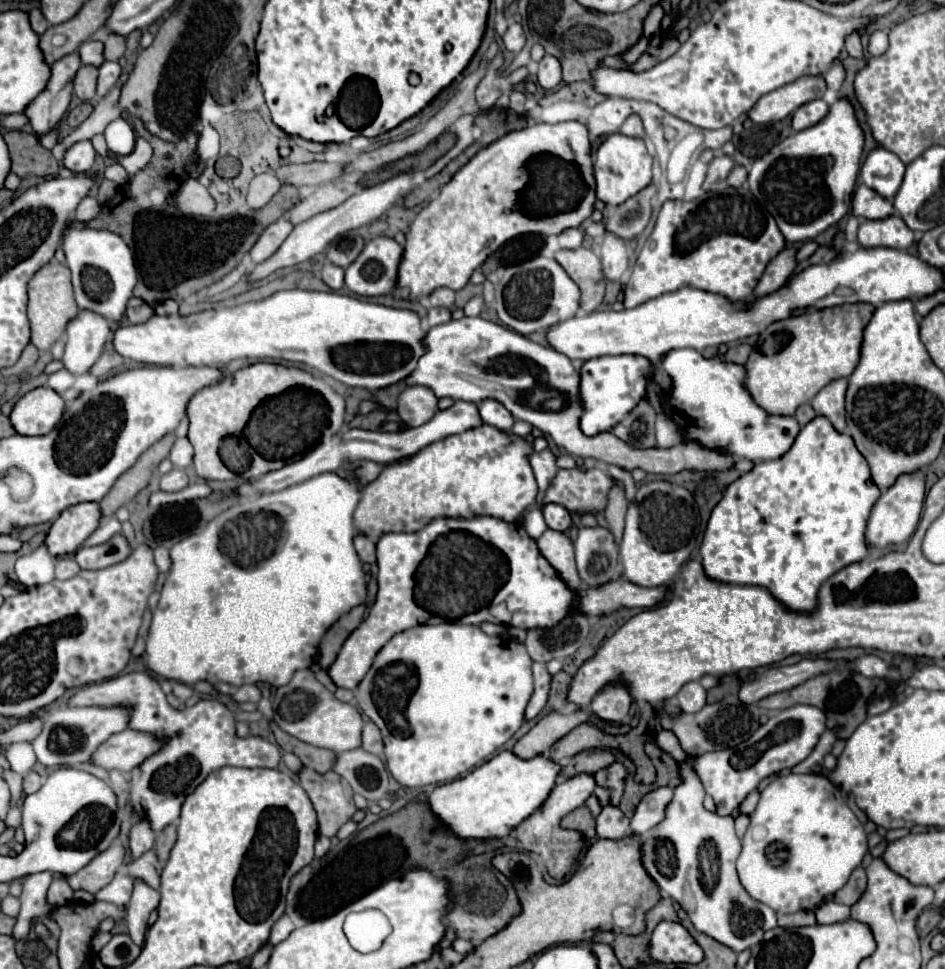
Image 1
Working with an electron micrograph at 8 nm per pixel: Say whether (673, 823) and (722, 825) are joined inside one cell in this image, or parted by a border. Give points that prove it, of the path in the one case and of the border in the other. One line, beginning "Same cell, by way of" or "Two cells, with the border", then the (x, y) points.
Same cell, by way of (698, 831)

